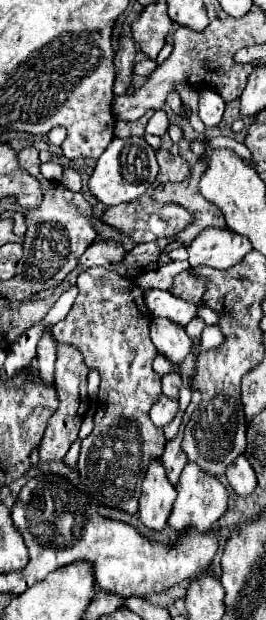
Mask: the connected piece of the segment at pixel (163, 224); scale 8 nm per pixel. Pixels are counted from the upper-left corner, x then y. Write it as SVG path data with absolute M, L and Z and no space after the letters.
M149 187L141 197L137 197L131 203L125 205L117 205L117 207L107 207L101 213L101 221L107 223L109 227L119 229L121 233L129 235L137 245L139 243L147 243L147 241L155 241L155 239L163 239L163 237L173 237L177 235L187 223L191 223L191 217L185 209L181 209L179 205L157 205L151 197L153 189Z

